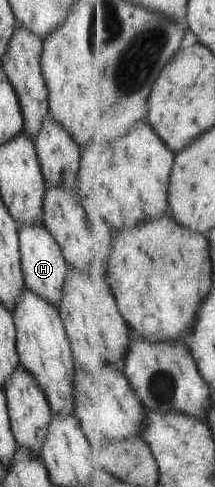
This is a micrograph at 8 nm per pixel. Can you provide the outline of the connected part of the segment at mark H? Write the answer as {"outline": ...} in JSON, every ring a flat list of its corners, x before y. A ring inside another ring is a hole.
{"outline":[[37,222,35,226,18,228,18,251,25,288,48,302,52,307,57,308,62,295,63,281,69,269,62,257,59,245,47,232,47,229]]}

